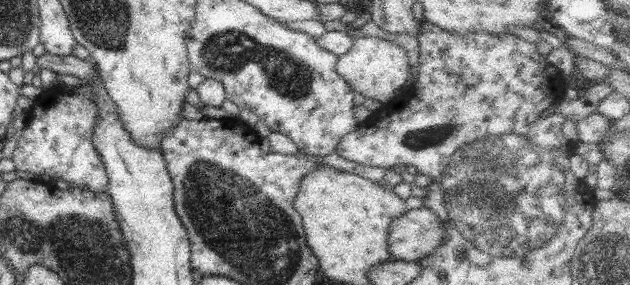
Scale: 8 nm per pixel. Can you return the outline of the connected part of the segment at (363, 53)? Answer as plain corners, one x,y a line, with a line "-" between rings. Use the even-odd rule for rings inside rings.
379,37
355,38
351,49
339,56
336,70
354,92
359,92
363,97
375,99
382,104
387,104
393,99
395,92
405,85
407,77
411,74
406,49

